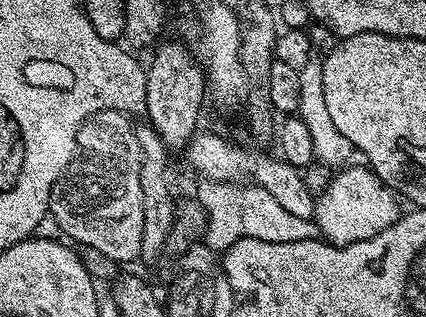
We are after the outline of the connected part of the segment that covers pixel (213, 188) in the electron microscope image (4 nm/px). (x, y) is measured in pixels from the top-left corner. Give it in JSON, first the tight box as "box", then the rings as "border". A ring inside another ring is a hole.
{"box":[194,182,317,253],"border":[[[247,182],[201,183],[201,187],[194,191],[194,195],[200,200],[202,209],[206,209],[208,218],[203,242],[217,253],[227,251],[230,245],[234,245],[234,241],[242,241],[246,237],[271,243],[293,243],[317,238],[317,228],[312,219],[291,216],[286,209],[278,205],[278,201],[266,189],[260,186],[249,185]]]}

